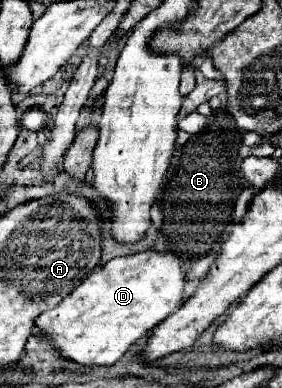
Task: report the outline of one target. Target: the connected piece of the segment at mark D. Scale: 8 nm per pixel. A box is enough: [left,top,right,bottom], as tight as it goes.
[36,250,186,366]

